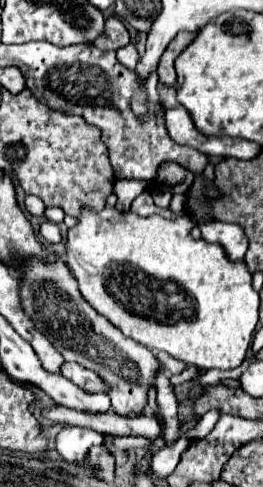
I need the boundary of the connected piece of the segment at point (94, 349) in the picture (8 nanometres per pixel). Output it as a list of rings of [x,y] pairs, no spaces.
[[[31,256],[21,260],[19,270],[23,270],[23,274],[19,274],[21,308],[35,324],[35,330],[43,334],[67,362],[77,362],[99,374],[99,378],[107,384],[107,396],[111,398],[115,414],[145,414],[147,394],[155,388],[155,378],[161,370],[155,354],[143,344],[123,336],[119,328],[115,328],[79,294],[77,282],[63,260],[43,260]]]

